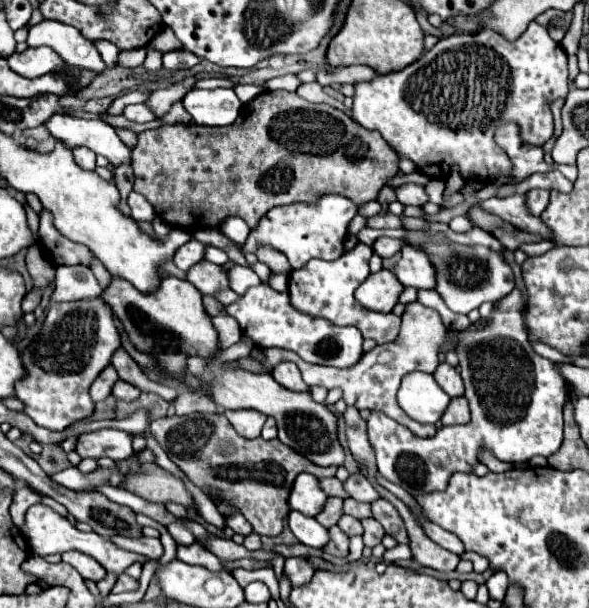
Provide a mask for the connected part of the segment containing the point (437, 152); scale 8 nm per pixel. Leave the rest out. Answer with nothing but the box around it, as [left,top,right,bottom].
[353,22,569,184]

